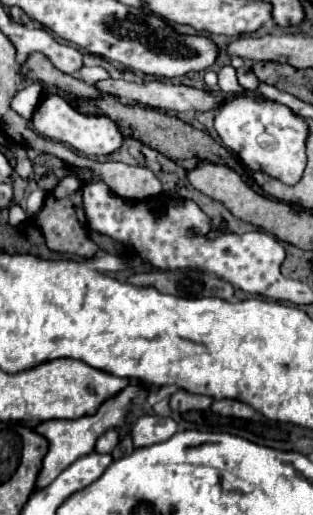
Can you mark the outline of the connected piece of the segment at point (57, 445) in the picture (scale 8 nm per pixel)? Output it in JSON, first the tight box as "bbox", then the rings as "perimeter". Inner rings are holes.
{"bbox":[35,383,149,491],"perimeter":[[[129,383],[117,395],[109,397],[107,401],[103,401],[103,405],[93,415],[83,415],[79,419],[51,419],[51,421],[39,423],[35,427],[35,431],[49,441],[49,449],[47,449],[47,453],[43,457],[43,465],[41,465],[41,471],[37,475],[37,483],[35,483],[35,491],[45,489],[63,469],[67,469],[79,457],[85,457],[85,455],[93,453],[97,439],[105,431],[115,429],[115,427],[121,427],[125,423],[125,419],[127,419],[127,411],[131,407],[143,405],[147,401],[147,395],[149,395],[149,391],[147,391],[147,387],[143,383]]]}

